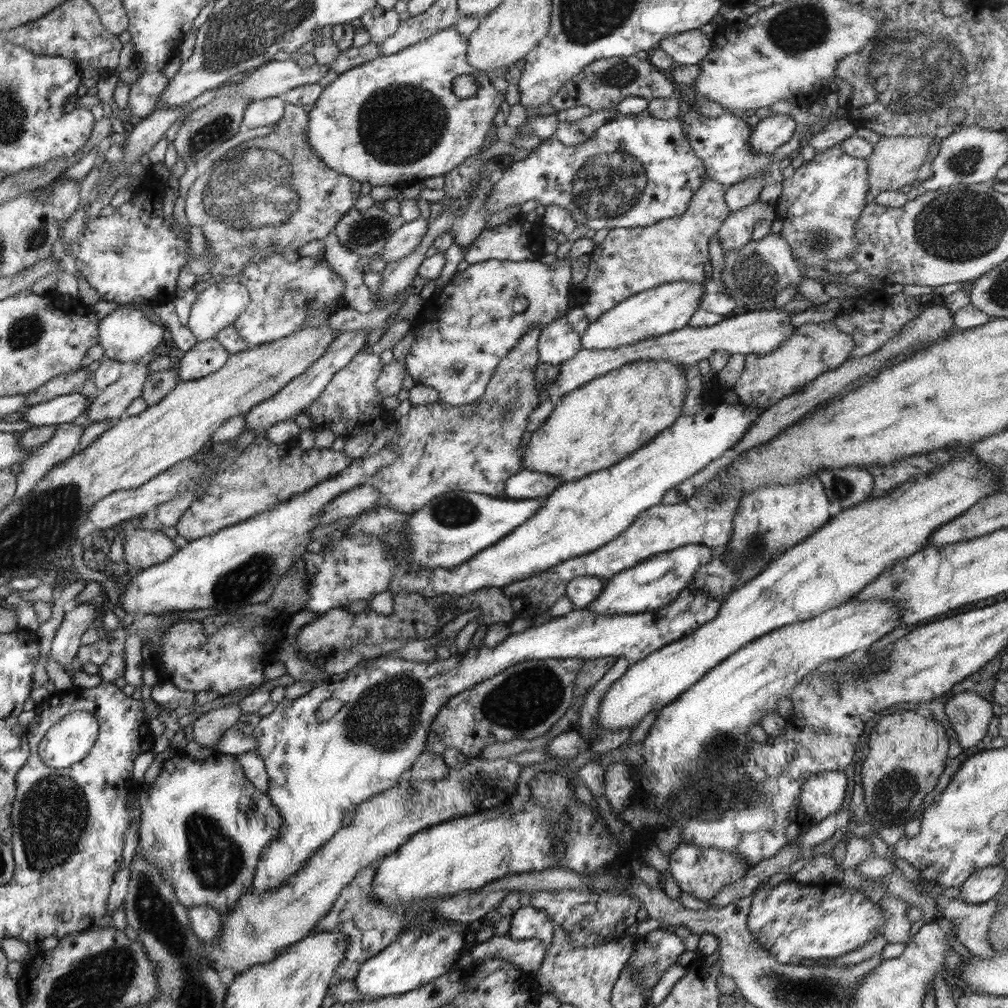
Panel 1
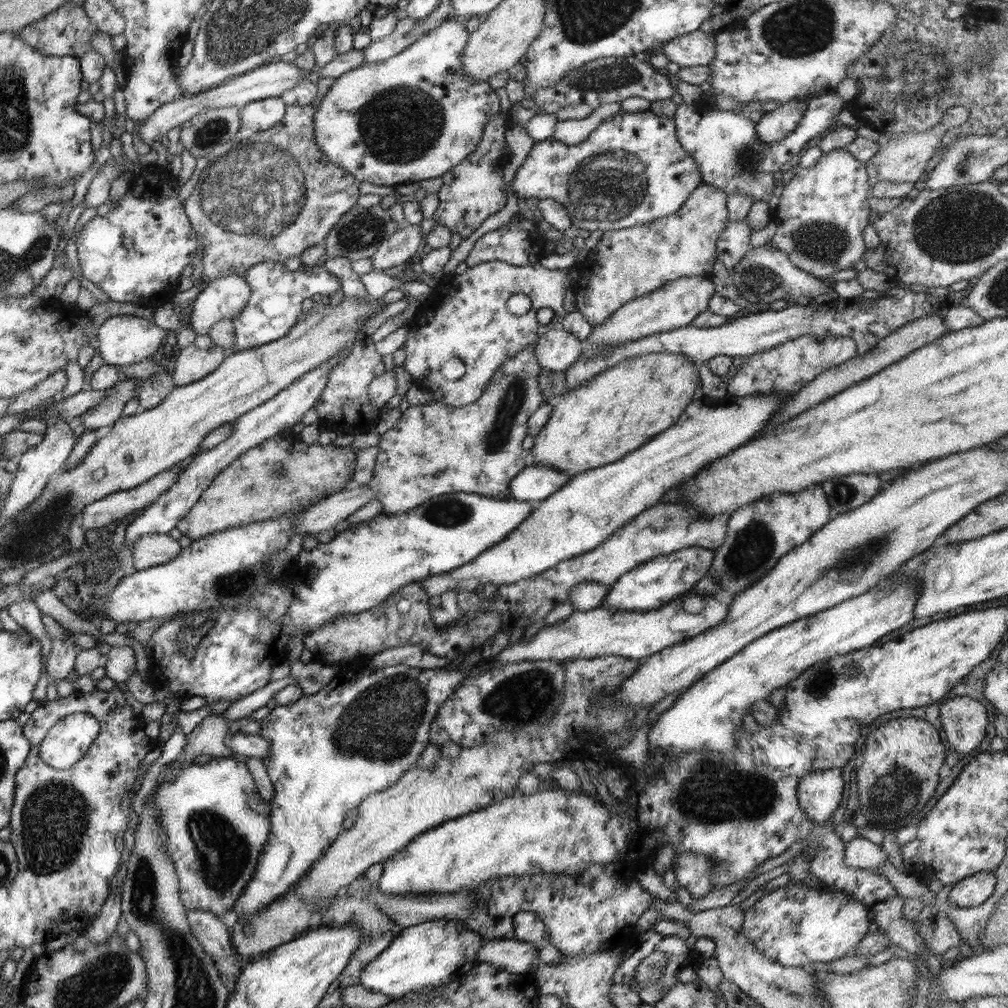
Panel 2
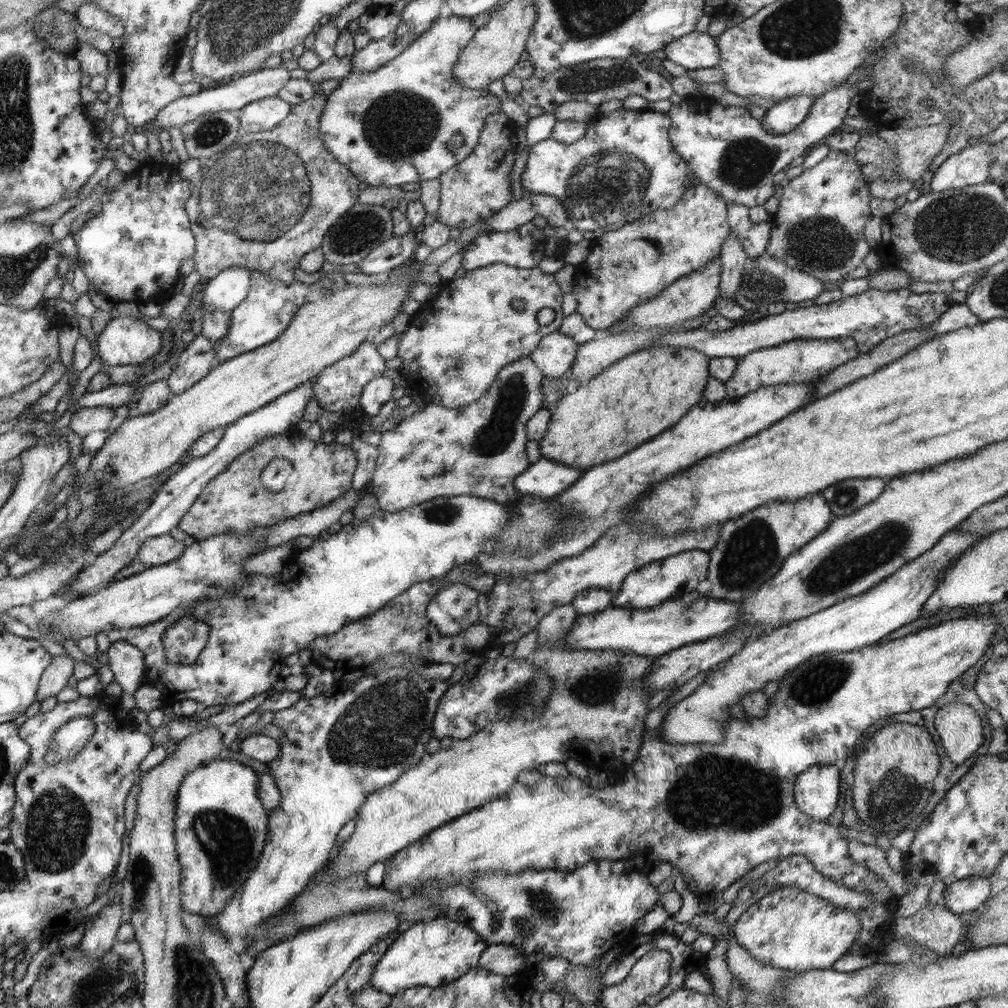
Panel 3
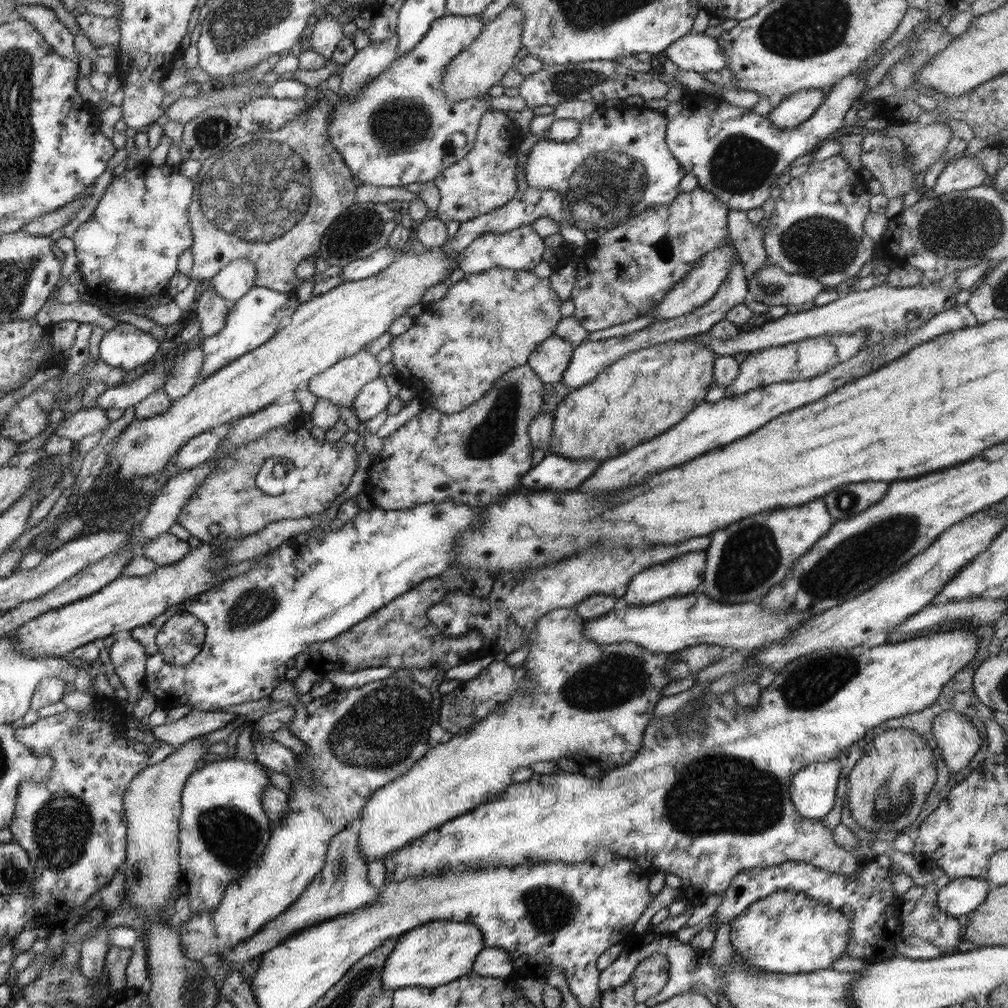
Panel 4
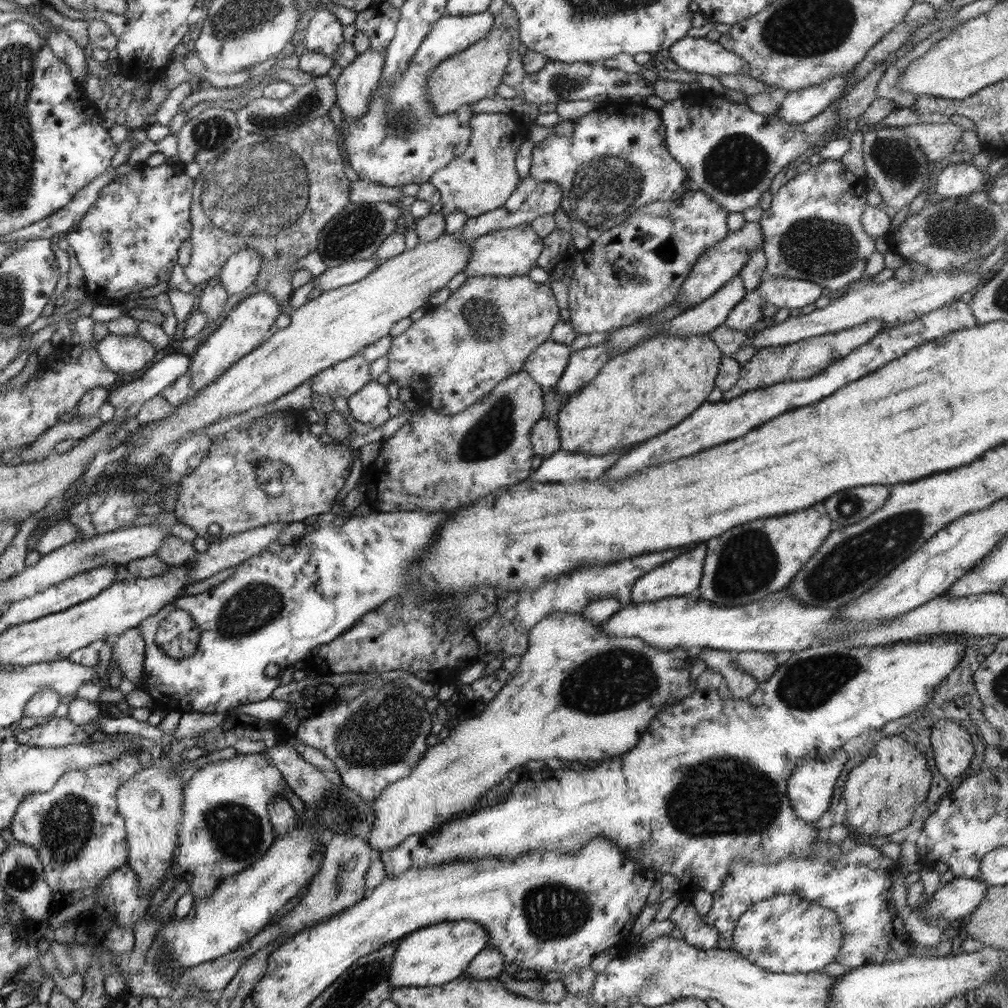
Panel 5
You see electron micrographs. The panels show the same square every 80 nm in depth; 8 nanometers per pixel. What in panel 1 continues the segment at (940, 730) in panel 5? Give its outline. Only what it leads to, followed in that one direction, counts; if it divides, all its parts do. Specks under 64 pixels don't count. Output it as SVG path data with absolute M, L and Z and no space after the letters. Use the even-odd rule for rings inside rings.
M960 692L946 702L946 716L962 748L972 748L987 736L995 710L993 703L974 692Z

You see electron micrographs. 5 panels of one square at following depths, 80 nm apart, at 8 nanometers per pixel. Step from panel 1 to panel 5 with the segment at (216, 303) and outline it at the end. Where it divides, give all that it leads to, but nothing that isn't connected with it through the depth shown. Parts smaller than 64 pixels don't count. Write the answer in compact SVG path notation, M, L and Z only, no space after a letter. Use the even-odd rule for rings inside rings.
M242 249L225 262L224 268L220 269L219 279L230 297L242 294L255 285L261 269L261 256L254 249Z

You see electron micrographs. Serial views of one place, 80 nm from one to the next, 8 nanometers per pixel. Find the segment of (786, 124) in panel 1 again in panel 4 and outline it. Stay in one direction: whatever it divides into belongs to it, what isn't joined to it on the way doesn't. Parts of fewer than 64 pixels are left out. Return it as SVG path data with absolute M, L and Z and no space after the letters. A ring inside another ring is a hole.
M798 90L778 103L768 114L768 119L778 129L797 128L812 118L820 103L824 102L826 90Z

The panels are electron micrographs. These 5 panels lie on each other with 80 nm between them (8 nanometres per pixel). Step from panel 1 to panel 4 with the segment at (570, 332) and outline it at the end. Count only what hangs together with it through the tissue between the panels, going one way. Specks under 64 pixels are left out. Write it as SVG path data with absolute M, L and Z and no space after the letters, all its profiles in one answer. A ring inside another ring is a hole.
M556 334L543 340L530 354L528 364L544 384L562 381L564 371L573 356L574 346L570 341Z

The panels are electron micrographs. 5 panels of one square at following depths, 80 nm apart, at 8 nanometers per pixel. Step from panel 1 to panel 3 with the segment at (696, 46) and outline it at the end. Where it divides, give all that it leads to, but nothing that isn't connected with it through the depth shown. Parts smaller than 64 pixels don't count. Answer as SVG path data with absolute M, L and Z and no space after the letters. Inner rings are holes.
M691 32L670 42L664 50L666 58L686 70L716 67L720 53L716 39L707 32Z

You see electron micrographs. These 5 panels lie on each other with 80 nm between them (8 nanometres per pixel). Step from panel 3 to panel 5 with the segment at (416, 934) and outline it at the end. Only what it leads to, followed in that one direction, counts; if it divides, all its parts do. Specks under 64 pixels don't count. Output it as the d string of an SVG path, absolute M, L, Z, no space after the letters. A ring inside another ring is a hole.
M439 922L408 934L397 943L387 976L394 987L442 986L462 977L468 965L488 947L489 934L477 922Z

